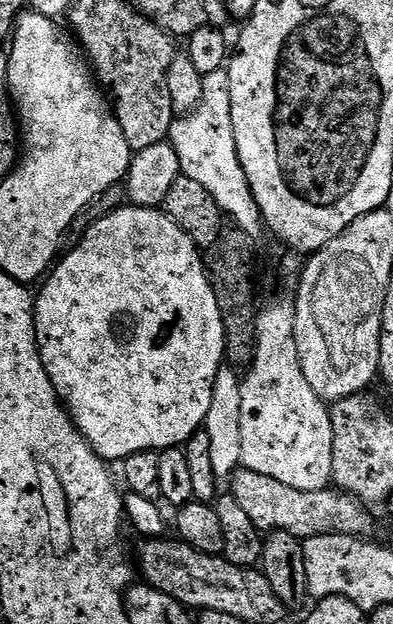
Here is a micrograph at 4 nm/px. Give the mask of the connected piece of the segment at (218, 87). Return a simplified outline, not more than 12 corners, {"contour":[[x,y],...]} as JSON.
{"contour":[[230,78],[172,121],[180,171],[253,238],[264,219],[234,142]]}

